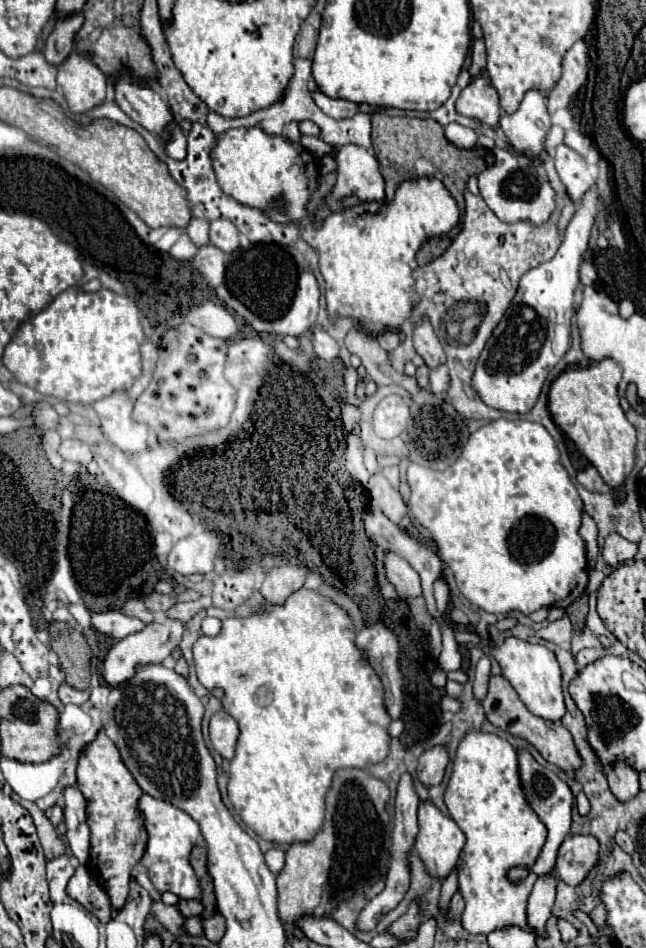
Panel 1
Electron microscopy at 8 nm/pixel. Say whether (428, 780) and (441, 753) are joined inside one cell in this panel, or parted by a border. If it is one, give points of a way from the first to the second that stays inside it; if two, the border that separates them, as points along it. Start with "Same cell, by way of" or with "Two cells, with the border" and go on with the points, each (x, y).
Same cell, by way of (431, 765)

